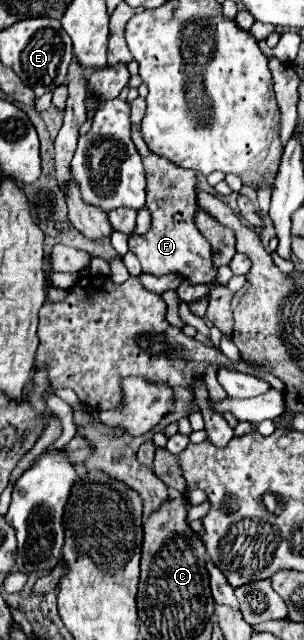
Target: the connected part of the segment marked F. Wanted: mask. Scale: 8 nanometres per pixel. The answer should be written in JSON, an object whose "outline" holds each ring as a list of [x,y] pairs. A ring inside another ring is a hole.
{"outline":[[[132,125],[132,141],[142,155],[142,163],[146,169],[146,207],[152,213],[152,227],[144,235],[130,235],[130,249],[136,253],[138,261],[142,263],[144,273],[164,275],[164,273],[180,273],[190,283],[210,283],[214,281],[216,269],[212,265],[212,247],[200,235],[194,225],[194,213],[198,211],[196,203],[196,173],[176,163],[162,159],[160,155],[152,153],[142,135],[140,125]]]}

